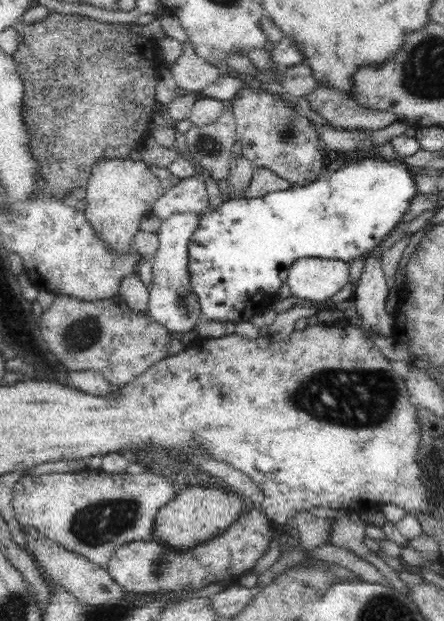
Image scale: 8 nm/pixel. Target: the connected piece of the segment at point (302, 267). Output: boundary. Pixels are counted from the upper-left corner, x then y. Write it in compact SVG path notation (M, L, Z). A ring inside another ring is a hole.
M298 259L287 275L291 295L313 303L326 303L349 282L349 263L336 259Z

